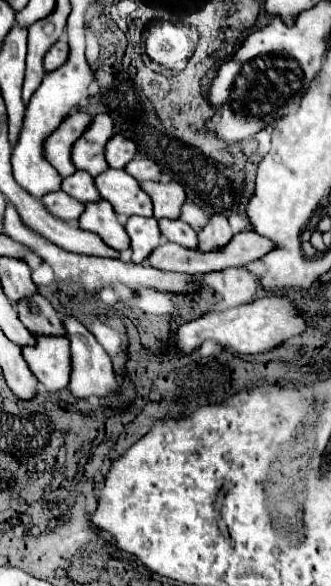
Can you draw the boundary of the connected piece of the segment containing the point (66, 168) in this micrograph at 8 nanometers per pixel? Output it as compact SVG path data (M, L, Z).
M71 111L59 127L45 137L43 143L43 155L45 159L59 171L61 177L67 177L75 171L75 165L71 163L71 147L79 139L79 135L87 129L91 121L91 115L85 111Z

